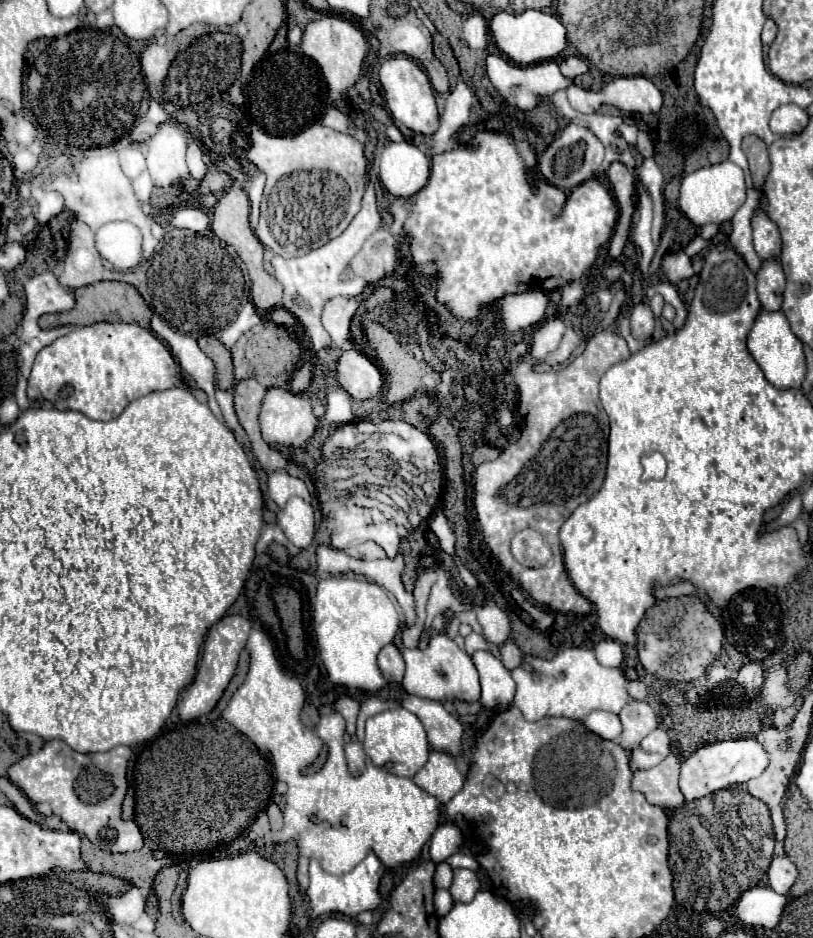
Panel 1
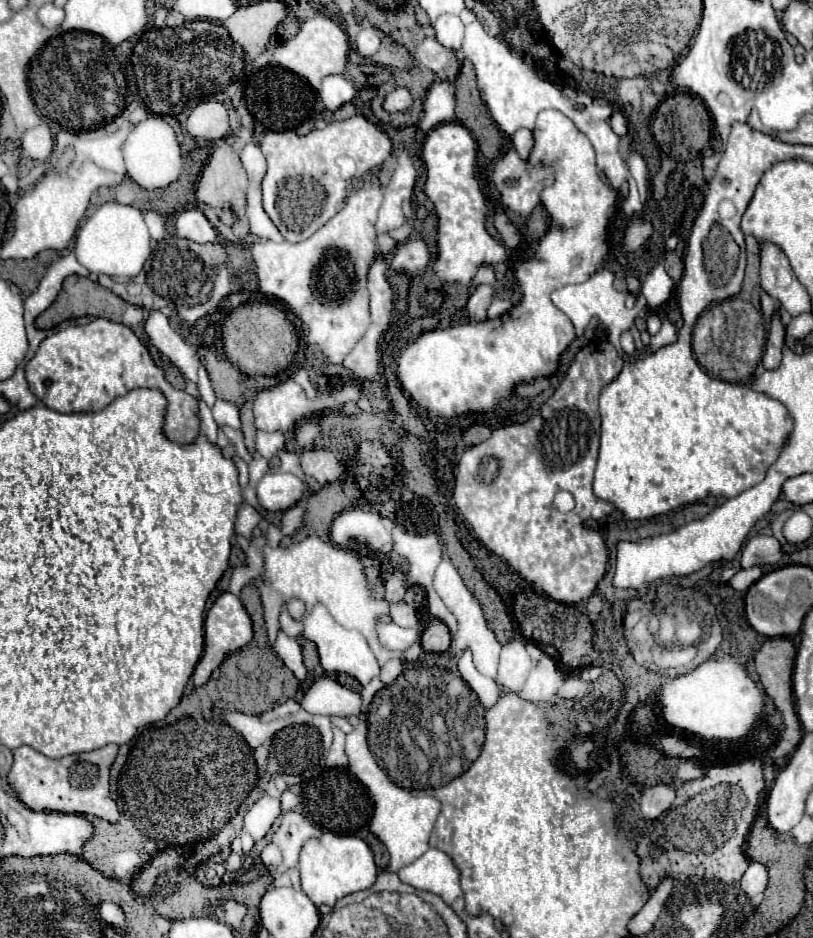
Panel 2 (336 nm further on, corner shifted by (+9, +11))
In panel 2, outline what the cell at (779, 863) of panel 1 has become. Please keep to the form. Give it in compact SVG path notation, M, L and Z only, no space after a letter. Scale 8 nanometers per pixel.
M750 863L746 873L740 879L740 889L748 897L754 897L754 895L764 893L766 885L768 885L768 871L766 871L766 867L760 865L760 863Z

